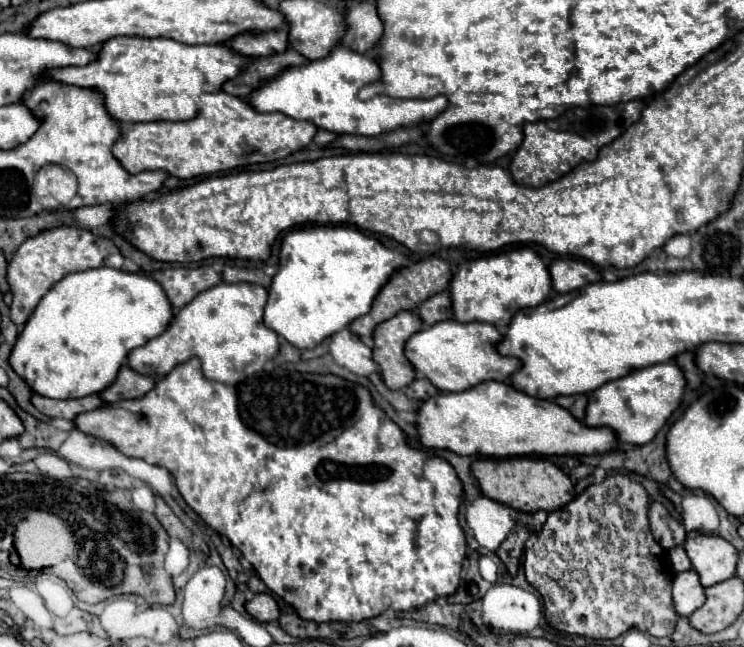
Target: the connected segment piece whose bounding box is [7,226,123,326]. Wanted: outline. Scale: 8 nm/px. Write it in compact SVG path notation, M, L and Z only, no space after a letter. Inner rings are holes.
M59 226L51 230L43 230L33 238L27 238L13 254L13 258L7 264L7 284L13 294L11 302L11 320L15 324L25 324L25 320L31 316L37 302L43 298L43 294L59 282L65 274L81 272L89 268L121 268L123 256L117 250L117 246L109 238L97 238L89 230L71 228L71 226Z

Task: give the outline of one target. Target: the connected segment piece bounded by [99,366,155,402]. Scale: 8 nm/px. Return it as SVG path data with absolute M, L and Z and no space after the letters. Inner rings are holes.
M121 366L119 374L117 374L117 380L109 388L99 392L99 398L103 402L141 398L143 394L147 394L147 390L151 390L153 384L155 384L155 378L141 376L141 374L133 372L129 366Z

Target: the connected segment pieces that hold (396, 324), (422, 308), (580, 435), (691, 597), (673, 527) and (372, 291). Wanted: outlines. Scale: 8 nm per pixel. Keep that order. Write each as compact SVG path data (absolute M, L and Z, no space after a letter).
M399 312L381 322L373 332L373 360L381 368L385 386L391 390L401 390L415 378L415 370L403 354L403 344L419 328L421 322L415 314Z
M445 290L445 292L439 292L439 294L427 298L425 302L421 302L421 304L417 306L415 314L423 320L423 326L431 326L431 324L435 324L435 322L453 318L449 292Z
M481 382L463 392L439 392L423 400L415 412L419 442L425 448L451 450L459 456L585 456L603 454L613 448L615 434L607 428L587 428L575 422L555 402L531 398L505 382Z
M693 570L681 572L673 580L673 606L679 616L691 616L705 602L703 586Z
M651 502L651 506L649 506L649 526L651 526L655 542L665 550L681 546L685 542L683 524L677 522L667 512L667 508L659 502Z
M311 226L291 230L281 240L279 270L269 286L263 322L295 348L315 348L321 340L367 314L379 286L399 266L405 266L403 254L385 248L357 228Z

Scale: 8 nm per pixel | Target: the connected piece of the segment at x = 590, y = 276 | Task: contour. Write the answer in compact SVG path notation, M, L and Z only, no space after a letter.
M559 258L549 264L549 274L553 280L553 290L565 294L567 290L575 290L579 286L587 286L591 282L601 280L599 270L589 266L579 258Z

